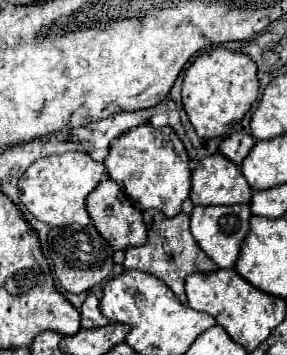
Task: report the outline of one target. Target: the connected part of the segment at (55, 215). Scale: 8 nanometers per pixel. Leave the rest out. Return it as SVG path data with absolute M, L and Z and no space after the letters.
M65 152L61 156L47 156L33 162L27 172L19 178L19 194L23 206L41 222L49 226L65 226L65 224L81 224L87 226L91 222L85 210L85 198L97 188L105 166L95 162L85 152Z

